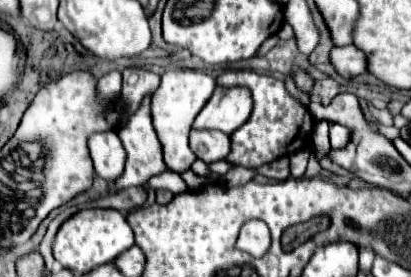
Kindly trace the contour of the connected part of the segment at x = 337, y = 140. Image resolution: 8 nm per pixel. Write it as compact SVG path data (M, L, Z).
M331 125L329 129L329 137L331 137L331 147L333 149L343 149L349 141L351 141L351 131L345 129L343 125Z

